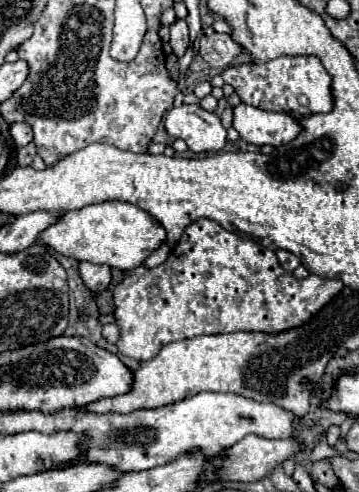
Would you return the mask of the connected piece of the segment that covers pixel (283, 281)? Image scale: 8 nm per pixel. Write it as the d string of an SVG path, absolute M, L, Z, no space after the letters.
M199 218L189 224L171 250L169 258L155 266L137 266L133 270L123 272L123 280L113 290L115 302L115 324L119 326L117 350L123 356L135 358L139 362L147 362L159 354L163 344L171 344L175 340L193 338L199 334L223 334L223 332L281 332L299 324L305 324L323 304L331 302L335 294L339 294L343 282L339 278L321 278L309 274L303 280L297 280L291 272L285 272L273 250L259 246L255 240L241 238L235 232L223 230L219 224L207 218Z

